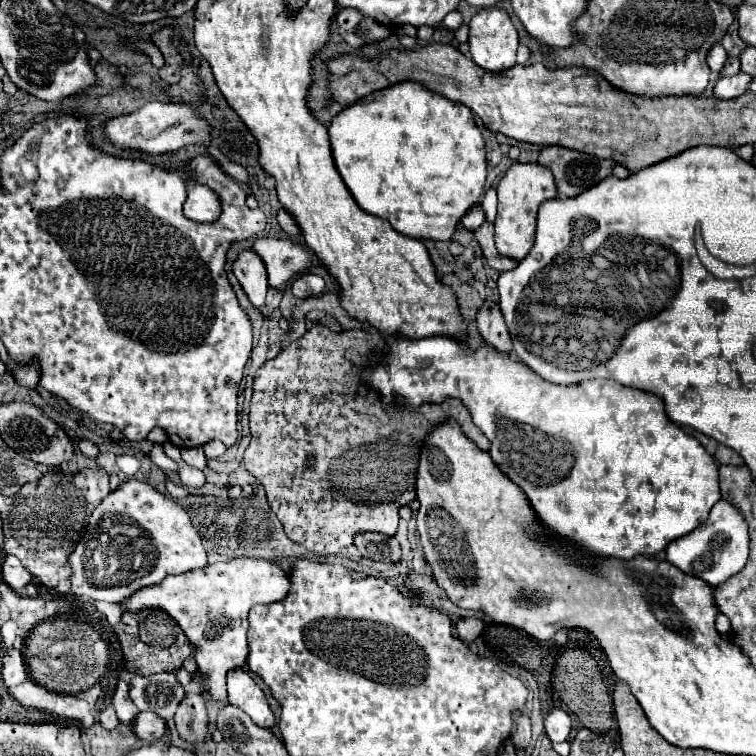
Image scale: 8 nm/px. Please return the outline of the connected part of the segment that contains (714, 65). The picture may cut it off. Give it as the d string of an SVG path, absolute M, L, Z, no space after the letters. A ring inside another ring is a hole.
M717 43L717 45L713 47L713 51L707 55L707 63L709 63L709 67L711 67L713 73L719 73L719 71L723 69L725 61L727 61L727 53L725 53L725 49L721 47L721 43Z

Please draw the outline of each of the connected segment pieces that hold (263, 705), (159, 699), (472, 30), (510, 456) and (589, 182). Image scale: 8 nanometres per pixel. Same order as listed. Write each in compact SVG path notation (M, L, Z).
M243 669L229 671L227 693L229 693L229 703L243 709L253 719L255 725L265 729L273 727L275 717L267 705L267 697L247 671Z
M165 671L149 677L135 675L129 683L129 697L139 711L153 711L161 719L171 721L185 699L185 691L175 673Z
M497 7L479 11L469 23L469 47L473 61L485 71L513 67L519 37L507 11Z
M427 337L427 339L419 339L419 341L399 339L391 347L391 353L377 367L365 371L365 381L369 383L369 387L375 387L375 391L379 391L385 401L393 401L395 399L397 403L403 403L407 407L419 407L425 401L441 403L445 397L459 397L469 407L469 411L473 415L473 423L491 441L489 455L493 457L497 467L529 495L529 503L533 503L533 509L537 511L539 521L547 529L551 529L555 535L567 537L573 543L577 543L579 547L583 547L585 551L595 553L595 555L619 557L619 559L621 557L623 559L633 559L635 555L657 555L671 541L675 541L675 539L691 533L695 527L699 527L709 517L711 507L721 499L717 463L705 451L705 447L695 437L687 435L679 425L675 425L673 421L667 419L661 399L657 399L651 393L643 393L643 391L637 391L637 389L621 387L615 381L595 379L595 381L575 383L571 387L559 387L559 385L553 385L553 383L547 383L547 381L539 379L531 369L523 367L523 363L513 361L511 355L503 355L503 353L491 349L489 345L481 347L479 351L473 351L469 347L461 347L461 343L455 343L453 339L447 339L447 337Z
M545 147L539 153L539 165L549 167L555 175L559 197L577 197L611 175L613 159L595 159L565 147Z

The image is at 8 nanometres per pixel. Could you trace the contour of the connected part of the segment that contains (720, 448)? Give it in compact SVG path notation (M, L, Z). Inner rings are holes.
M717 445L715 459L717 459L719 465L743 465L743 459L735 451L725 447L725 445Z

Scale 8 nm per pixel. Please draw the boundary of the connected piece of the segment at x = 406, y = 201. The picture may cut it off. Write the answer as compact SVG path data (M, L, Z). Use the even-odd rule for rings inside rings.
M395 83L395 87L387 87L383 91L377 91L375 95L367 95L367 99L359 99L359 103L349 105L347 109L343 109L339 115L335 115L331 119L329 125L329 139L331 139L331 151L333 151L333 159L335 165L347 185L347 189L351 191L351 195L355 197L355 201L359 203L361 209L365 209L371 215L377 215L381 219L387 219L391 223L391 227L407 237L413 239L433 239L433 241L449 241L455 233L455 225L461 221L461 217L477 205L481 193L483 193L483 185L487 179L487 159L485 159L485 139L475 123L475 117L471 113L469 107L465 107L463 103L451 101L451 99L443 99L441 95L431 95L431 91L425 91L425 87L419 87L417 83Z

